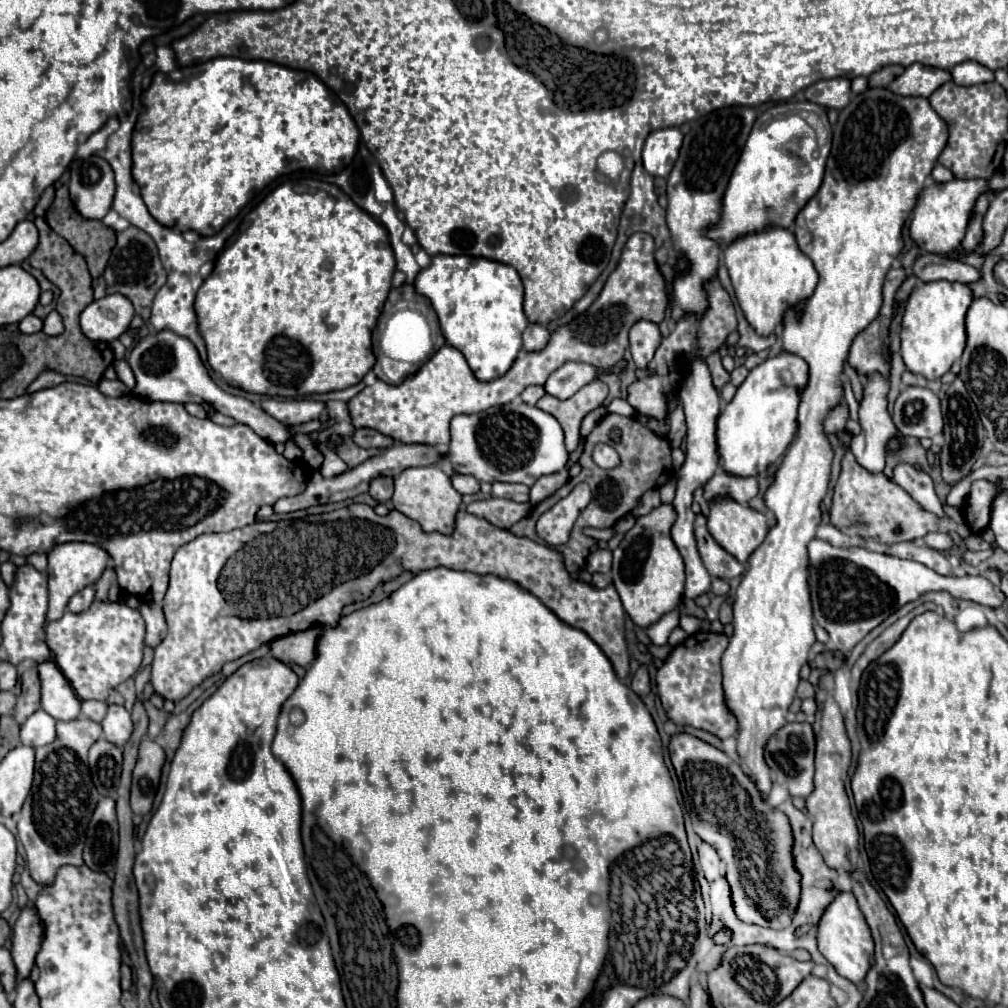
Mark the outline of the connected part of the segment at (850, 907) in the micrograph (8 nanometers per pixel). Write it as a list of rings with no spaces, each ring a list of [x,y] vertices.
[[[840,891],[838,897],[834,897],[834,901],[826,907],[826,913],[822,913],[818,921],[818,951],[828,959],[828,963],[834,965],[842,977],[850,979],[860,989],[864,987],[864,975],[872,965],[874,941],[852,893]]]

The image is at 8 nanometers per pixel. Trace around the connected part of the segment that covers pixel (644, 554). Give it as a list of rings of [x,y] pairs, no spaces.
[[[660,503],[658,507],[654,507],[650,513],[642,515],[636,519],[634,527],[624,535],[624,539],[620,541],[618,549],[614,549],[614,563],[612,563],[612,581],[614,587],[624,603],[626,613],[632,617],[632,621],[636,625],[640,625],[642,629],[656,623],[662,615],[670,613],[682,599],[684,593],[684,561],[682,555],[678,551],[678,547],[674,545],[672,537],[670,537],[670,527],[676,521],[676,509],[672,503]]]

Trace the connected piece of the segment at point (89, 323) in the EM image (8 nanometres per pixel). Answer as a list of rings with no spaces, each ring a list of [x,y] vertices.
[[[116,293],[92,301],[80,315],[80,327],[92,341],[114,341],[128,329],[132,317],[132,303]]]

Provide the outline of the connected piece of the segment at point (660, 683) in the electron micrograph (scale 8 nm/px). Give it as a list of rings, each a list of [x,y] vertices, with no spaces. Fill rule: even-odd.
[[[698,631],[680,643],[656,671],[658,697],[662,701],[664,713],[670,721],[676,723],[678,731],[684,731],[686,725],[708,731],[718,739],[728,739],[736,733],[736,717],[724,705],[722,693],[722,673],[720,659],[728,647],[728,637],[724,633]]]

